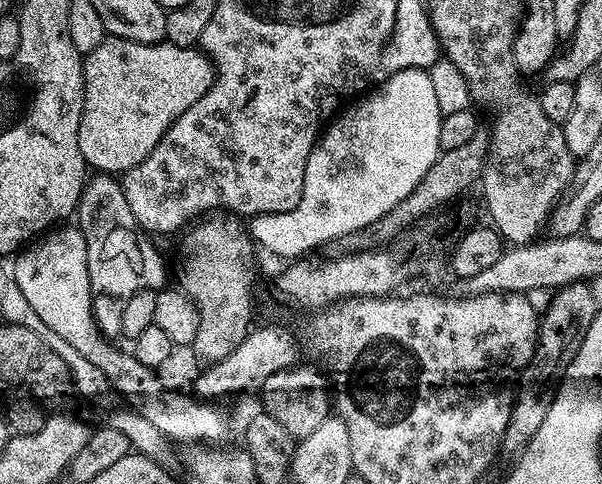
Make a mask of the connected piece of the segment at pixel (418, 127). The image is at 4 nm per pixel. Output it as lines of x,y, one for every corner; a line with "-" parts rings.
410,68
393,74
354,102
348,103
326,125
325,131
315,141
315,149
305,162
305,186
301,202
293,210
281,214
261,214
250,217
249,231
260,249
275,256
303,258
322,244
331,244
370,228
403,198
417,190
417,182
429,174
429,166
437,162
441,146
441,122
444,112
437,106
430,71

